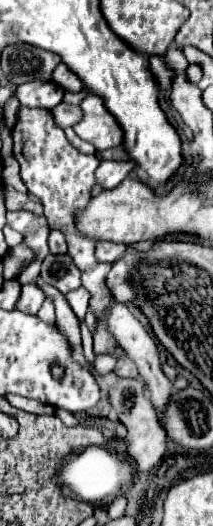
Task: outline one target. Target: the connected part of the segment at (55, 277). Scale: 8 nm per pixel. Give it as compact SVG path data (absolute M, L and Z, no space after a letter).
M49 254L41 264L41 278L55 286L61 294L77 290L81 286L81 272L69 258L69 254Z

